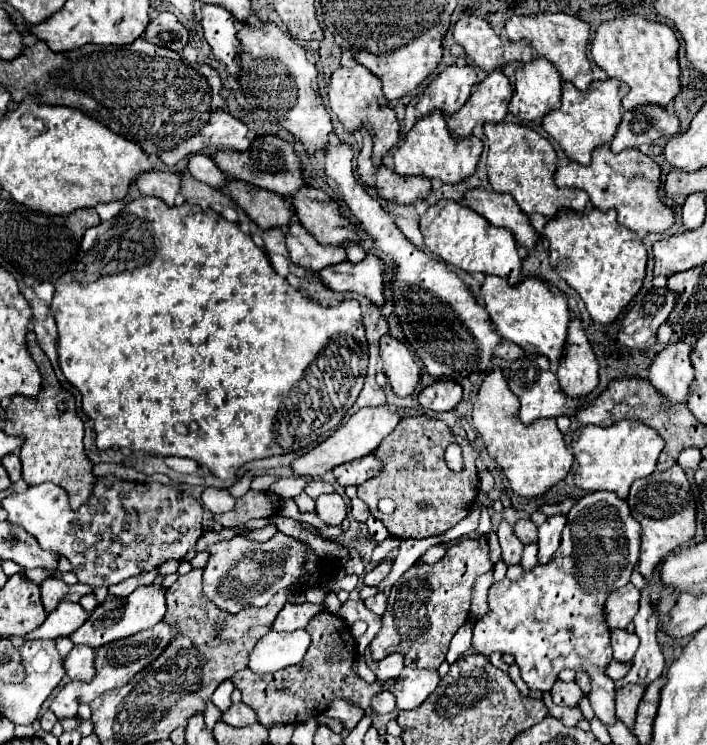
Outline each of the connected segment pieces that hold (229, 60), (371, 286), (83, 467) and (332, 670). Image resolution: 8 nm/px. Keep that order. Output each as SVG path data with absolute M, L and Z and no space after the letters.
M204 4L200 24L204 28L204 38L212 46L214 56L226 66L226 70L234 78L238 78L238 74L240 74L238 56L240 56L242 48L236 38L238 28L236 28L234 16L228 10L222 10L222 6Z
M368 254L360 264L340 262L318 272L322 282L336 292L358 292L378 308L384 308L384 264Z
M28 344L28 350L38 364L42 372L42 390L34 398L26 396L14 396L10 406L6 408L6 428L4 432L10 436L24 438L24 444L20 448L20 460L22 460L22 478L28 486L36 486L42 482L54 482L56 486L64 488L70 506L78 510L82 504L86 504L92 496L94 484L98 478L94 476L92 468L94 464L84 454L84 424L76 414L76 400L74 396L64 390L50 366L50 360L42 352L38 344Z
M323 610L310 620L306 630L311 636L311 644L300 664L294 664L286 670L278 670L274 674L254 674L250 668L246 668L232 676L232 682L242 692L242 702L248 704L258 714L258 722L262 726L304 722L312 716L324 714L334 700L348 700L364 708L368 714L372 714L372 698L386 686L392 686L394 680L388 682L376 680L368 684L356 674L354 668L354 662L358 658L356 642L350 634L346 620L342 620L340 616Z

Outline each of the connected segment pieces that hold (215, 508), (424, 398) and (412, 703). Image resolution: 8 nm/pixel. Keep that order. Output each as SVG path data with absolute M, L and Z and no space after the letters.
M204 488L202 492L202 502L212 514L224 514L234 508L234 498L230 496L228 490L218 490L218 488Z
M440 378L432 382L418 394L420 406L434 412L454 410L460 400L462 400L462 386L456 380L448 380L448 378Z
M406 668L398 676L396 684L388 690L396 694L400 710L414 710L416 706L420 706L430 696L432 690L436 690L438 682L440 682L438 670Z

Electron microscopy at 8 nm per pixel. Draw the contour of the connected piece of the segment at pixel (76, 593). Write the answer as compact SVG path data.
M48 578L40 584L40 594L42 594L42 604L46 608L46 612L52 612L60 600L70 600L70 602L78 602L84 594L92 592L90 586L86 584L74 584L68 586L66 582L62 582L60 578Z

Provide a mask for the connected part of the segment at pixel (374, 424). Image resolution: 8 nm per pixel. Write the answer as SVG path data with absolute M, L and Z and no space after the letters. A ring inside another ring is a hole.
M376 406L376 408L360 408L356 414L352 414L348 418L348 422L344 426L340 426L330 438L326 438L322 444L318 444L314 450L310 450L308 454L296 458L292 462L292 472L296 476L324 476L326 472L334 470L336 466L362 458L370 452L374 452L378 448L378 444L382 442L382 438L386 438L398 424L400 416L398 412L392 412L388 406Z

